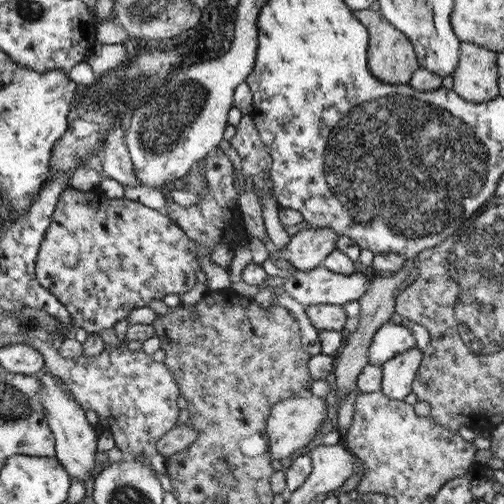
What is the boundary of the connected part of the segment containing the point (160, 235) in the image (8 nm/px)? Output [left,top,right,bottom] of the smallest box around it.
[34,186,200,333]

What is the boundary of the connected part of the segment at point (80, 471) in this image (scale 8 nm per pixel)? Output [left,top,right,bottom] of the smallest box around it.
[33,369,97,482]

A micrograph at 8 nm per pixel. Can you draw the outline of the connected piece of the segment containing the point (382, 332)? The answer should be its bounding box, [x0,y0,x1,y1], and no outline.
[367,321,415,366]

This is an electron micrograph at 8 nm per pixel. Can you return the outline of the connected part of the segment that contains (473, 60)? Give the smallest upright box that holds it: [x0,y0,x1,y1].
[451,42,499,103]

